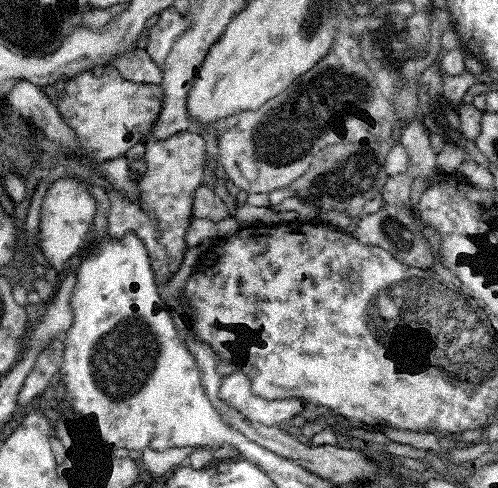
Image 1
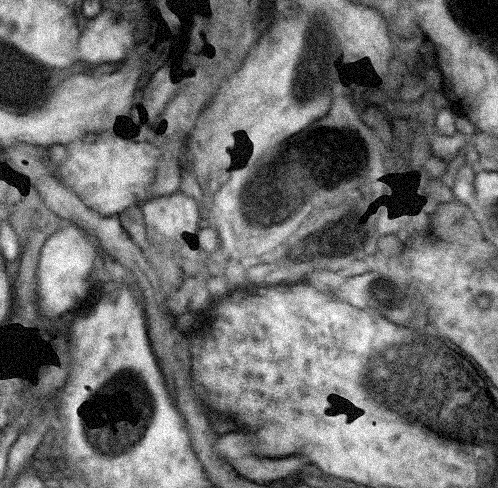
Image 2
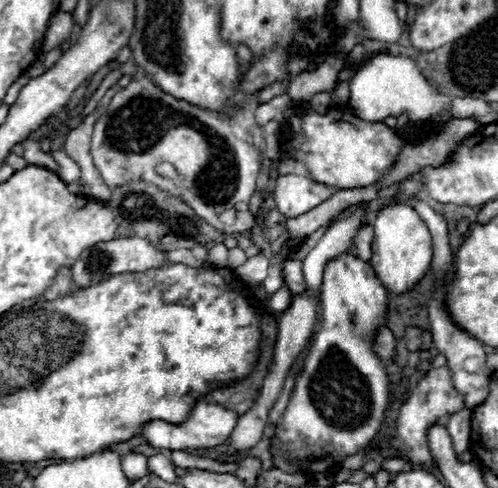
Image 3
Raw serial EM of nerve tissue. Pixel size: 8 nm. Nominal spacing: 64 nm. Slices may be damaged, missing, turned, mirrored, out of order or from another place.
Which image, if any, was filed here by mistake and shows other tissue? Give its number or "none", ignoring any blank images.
none

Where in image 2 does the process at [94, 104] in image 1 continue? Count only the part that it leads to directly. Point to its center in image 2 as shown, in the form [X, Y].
[110, 174]

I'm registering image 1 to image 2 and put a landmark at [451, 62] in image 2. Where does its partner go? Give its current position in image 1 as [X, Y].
[458, 2]

